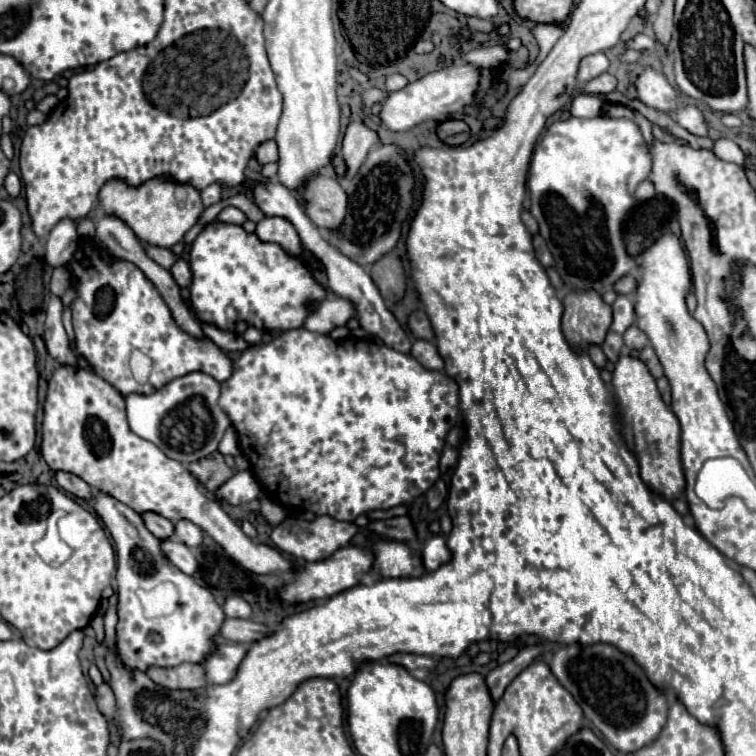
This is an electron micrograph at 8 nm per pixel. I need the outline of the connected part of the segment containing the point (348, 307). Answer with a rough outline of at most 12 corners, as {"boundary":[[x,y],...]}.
{"boundary":[[325,298],[305,318],[305,328],[329,334],[357,316],[353,302]]}

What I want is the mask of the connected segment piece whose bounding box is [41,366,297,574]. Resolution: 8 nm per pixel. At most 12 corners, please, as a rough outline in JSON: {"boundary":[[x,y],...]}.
{"boundary":[[53,372],[41,454],[137,514],[189,520],[249,572],[297,562],[245,536],[185,464],[133,434],[125,398]]}

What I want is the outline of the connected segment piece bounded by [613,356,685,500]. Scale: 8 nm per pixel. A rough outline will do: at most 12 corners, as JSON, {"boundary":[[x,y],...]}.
{"boundary":[[639,358],[613,370],[623,434],[643,482],[685,488],[681,428]]}

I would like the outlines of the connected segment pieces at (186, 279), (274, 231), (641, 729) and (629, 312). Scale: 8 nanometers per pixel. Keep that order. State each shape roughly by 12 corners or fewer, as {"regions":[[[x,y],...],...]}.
{"regions":[[[177,260],[171,276],[181,288],[191,284],[193,272],[185,260]],[[263,218],[257,224],[261,242],[279,244],[301,258],[301,240],[285,218]],[[561,646],[551,672],[619,752],[659,738],[667,692],[615,646]],[[629,296],[613,302],[611,330],[623,334],[635,322]]]}

